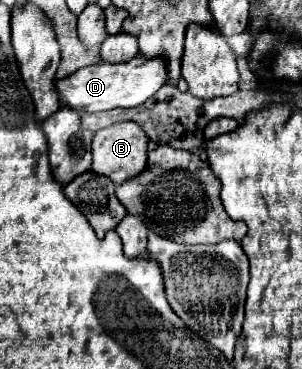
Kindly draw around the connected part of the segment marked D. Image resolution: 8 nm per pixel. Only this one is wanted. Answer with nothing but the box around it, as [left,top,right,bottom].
[56,55,166,113]

